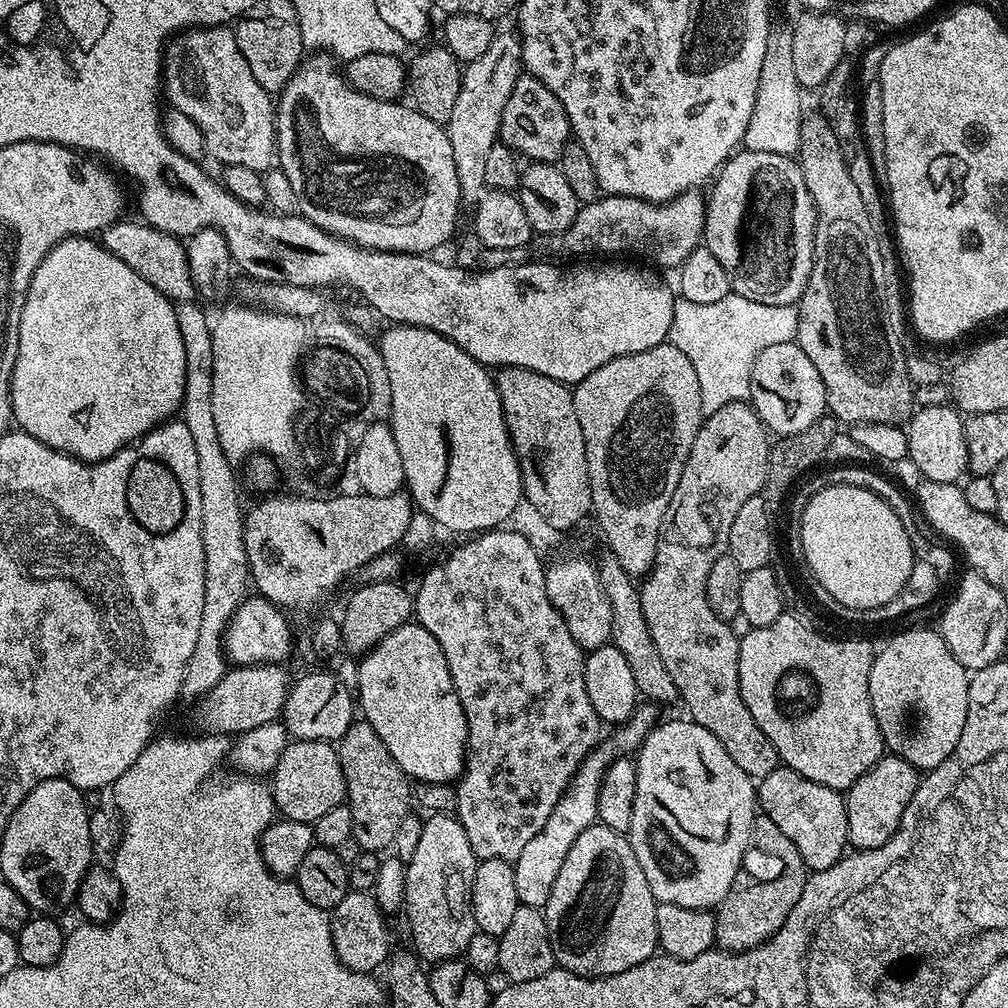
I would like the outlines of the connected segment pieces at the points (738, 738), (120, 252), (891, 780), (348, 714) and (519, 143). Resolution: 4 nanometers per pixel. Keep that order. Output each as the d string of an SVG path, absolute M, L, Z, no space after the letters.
M743 400L730 402L722 406L722 410L705 415L698 438L694 438L694 446L690 446L690 458L686 458L686 466L682 466L682 478L678 478L674 498L670 498L670 506L666 506L662 526L658 530L658 548L652 569L639 585L646 626L662 656L663 665L677 686L679 699L688 707L687 715L698 726L706 726L706 730L710 730L710 734L714 734L714 738L726 746L726 754L734 758L734 763L746 770L746 774L756 782L764 780L766 774L781 767L782 761L778 750L774 750L774 742L762 734L758 722L754 722L750 710L746 710L746 702L742 702L738 686L740 637L734 634L729 621L718 618L718 614L710 610L710 602L706 602L706 578L710 574L710 566L714 566L716 559L728 551L730 526L738 514L738 506L742 506L746 498L763 493L768 477L769 451L770 433L751 403Z
M122 218L99 233L99 243L110 254L122 258L134 274L142 274L150 286L167 296L173 302L191 300L197 295L197 287L192 282L192 270L188 265L188 250L185 241L179 236L171 236L162 230L152 228L139 219Z
M885 754L858 782L854 782L846 792L846 822L848 823L848 843L853 849L877 848L886 843L898 830L902 814L918 790L921 773L900 756Z
M308 672L297 684L295 681L289 687L282 713L282 723L289 737L292 740L339 742L358 712L353 689L349 685L348 688L332 672Z
M521 74L518 82L514 82L514 90L510 90L510 102L506 102L506 110L502 110L499 143L511 148L517 157L525 156L525 161L556 162L571 136L572 127L562 102L558 102L558 98L546 90L541 80Z

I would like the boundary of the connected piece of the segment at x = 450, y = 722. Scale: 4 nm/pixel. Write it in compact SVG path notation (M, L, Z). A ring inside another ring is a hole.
M406 623L401 628L396 628L390 634L386 634L386 638L382 638L370 651L363 653L361 660L364 661L361 662L360 669L356 672L356 684L354 683L355 691L358 693L358 708L363 719L367 720L370 726L374 726L378 738L382 738L382 742L386 746L386 750L390 750L390 758L394 758L394 762L398 762L400 769L408 775L409 781L412 782L452 784L459 780L460 775L464 773L464 754L468 751L468 727L466 726L466 716L462 710L462 704L454 690L454 682L450 678L450 666L446 666L442 646L438 646L434 634L430 634L430 630L426 630L421 624Z

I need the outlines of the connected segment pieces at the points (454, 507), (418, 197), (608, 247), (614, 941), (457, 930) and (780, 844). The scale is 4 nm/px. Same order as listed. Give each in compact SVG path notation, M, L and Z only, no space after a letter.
M392 324L383 329L380 338L378 347L383 361L386 362L387 377L390 378L391 397L393 399L390 423L394 434L394 442L398 442L398 451L402 453L404 483L408 495L412 498L413 505L419 511L425 512L431 518L433 524L439 526L443 531L445 528L448 532L479 534L499 529L503 525L500 523L503 520L510 519L512 511L519 504L522 504L524 483L520 477L520 461L516 459L516 449L512 447L512 440L508 436L508 427L502 414L502 402L498 398L498 390L496 389L493 373L485 365L479 364L474 358L470 358L470 354L463 352L454 342L450 342L442 334L438 334L434 330L426 330L413 324Z
M312 54L301 63L299 70L286 82L284 91L279 93L275 101L276 110L276 154L278 168L284 171L284 180L296 199L299 215L304 216L314 226L318 226L323 232L329 232L331 236L337 236L348 240L351 244L357 244L359 248L373 248L379 252L414 252L417 254L435 253L435 248L440 248L456 232L456 223L460 220L460 183L458 182L458 170L454 170L454 150L450 150L450 138L447 131L441 125L435 124L428 117L424 117L416 107L396 100L376 100L372 96L362 94L357 88L353 88L343 75L340 76L324 64L325 57L320 54Z
M699 191L684 192L674 200L665 204L652 204L649 200L639 200L636 196L601 195L600 199L581 207L580 213L566 231L559 233L558 240L568 252L573 252L576 258L592 258L595 252L625 252L628 256L641 256L649 260L657 269L679 269L695 248L701 247L704 239L704 209L706 200Z
M599 822L590 825L578 834L574 846L570 846L570 854L566 854L566 862L562 862L554 890L550 890L550 898L542 910L557 965L579 976L594 977L622 974L622 970L646 962L657 955L660 943L657 905L650 882L646 882L646 874L642 874L642 866L638 866L638 858L634 858L627 835L610 830Z
M447 812L431 813L424 820L422 835L418 837L418 847L414 858L406 861L404 869L404 906L403 915L408 915L408 928L412 931L412 944L417 957L424 962L439 962L463 957L470 938L478 931L472 909L472 883L478 861L466 838L466 830L455 815Z
M776 838L773 844L765 846L764 852L781 860L784 869L776 877L741 871L734 886L730 886L730 894L726 894L726 898L715 909L715 943L725 952L745 952L769 940L782 926L782 922L786 922L786 914L794 910L794 902L802 898L804 887L810 882L810 870L804 864L802 854L798 854L794 842Z

